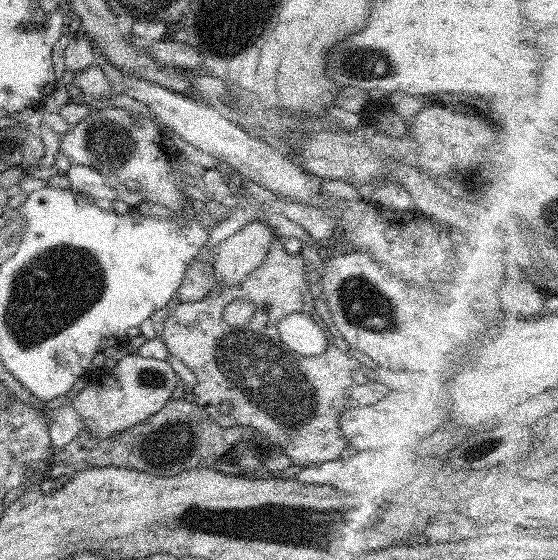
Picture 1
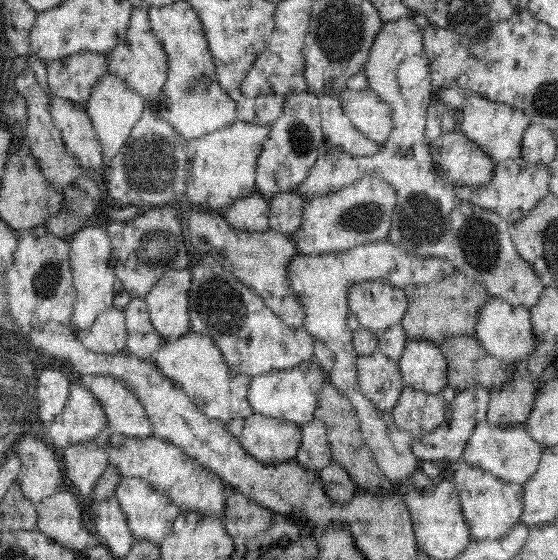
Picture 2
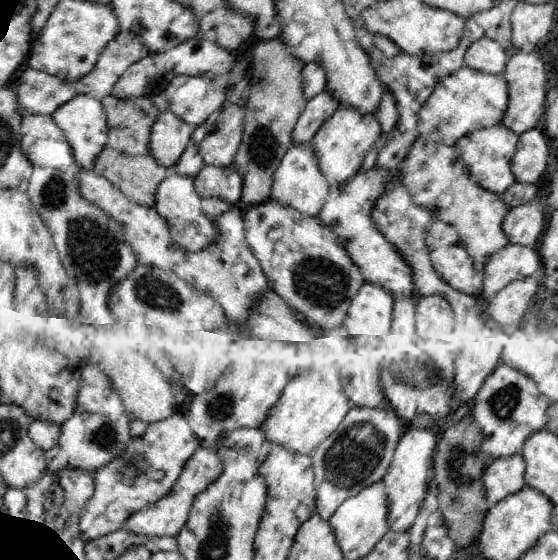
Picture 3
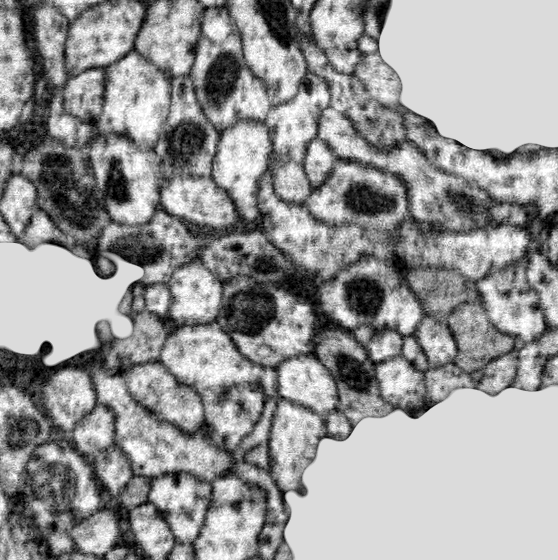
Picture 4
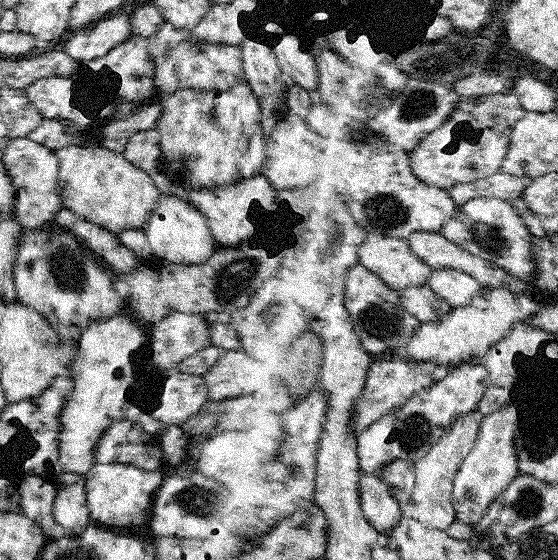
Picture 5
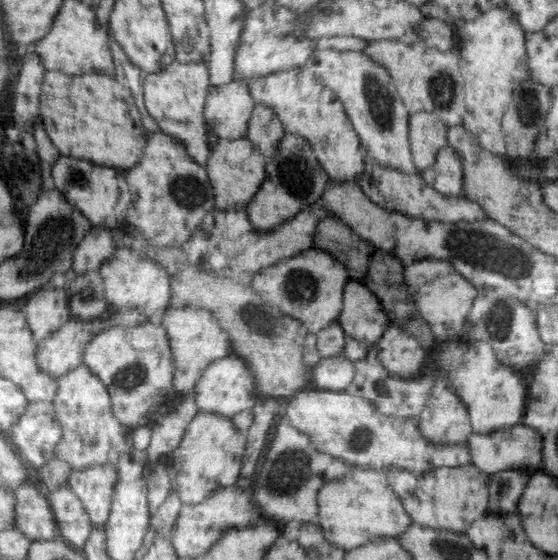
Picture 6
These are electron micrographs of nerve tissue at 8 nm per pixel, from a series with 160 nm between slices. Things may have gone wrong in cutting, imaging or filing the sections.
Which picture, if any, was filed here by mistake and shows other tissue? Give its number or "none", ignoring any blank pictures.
1

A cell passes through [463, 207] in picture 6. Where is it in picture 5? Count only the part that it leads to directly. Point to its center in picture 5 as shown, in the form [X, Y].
[388, 384]

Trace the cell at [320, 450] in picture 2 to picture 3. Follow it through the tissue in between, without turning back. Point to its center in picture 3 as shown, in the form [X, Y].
[317, 109]

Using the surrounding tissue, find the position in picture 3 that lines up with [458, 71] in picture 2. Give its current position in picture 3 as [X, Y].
[38, 379]

